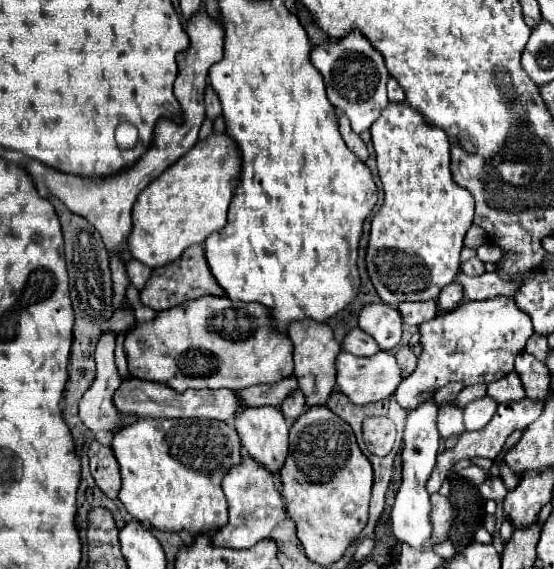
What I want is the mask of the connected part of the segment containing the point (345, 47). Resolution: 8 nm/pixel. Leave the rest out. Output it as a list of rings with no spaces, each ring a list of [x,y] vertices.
[[[353,29],[337,41],[327,39],[323,45],[313,47],[311,63],[325,79],[327,97],[331,105],[347,115],[347,119],[351,121],[351,129],[355,133],[369,129],[371,123],[381,115],[381,111],[389,103],[385,89],[389,71],[385,67],[383,55],[367,41],[363,33],[357,33],[357,29]]]

